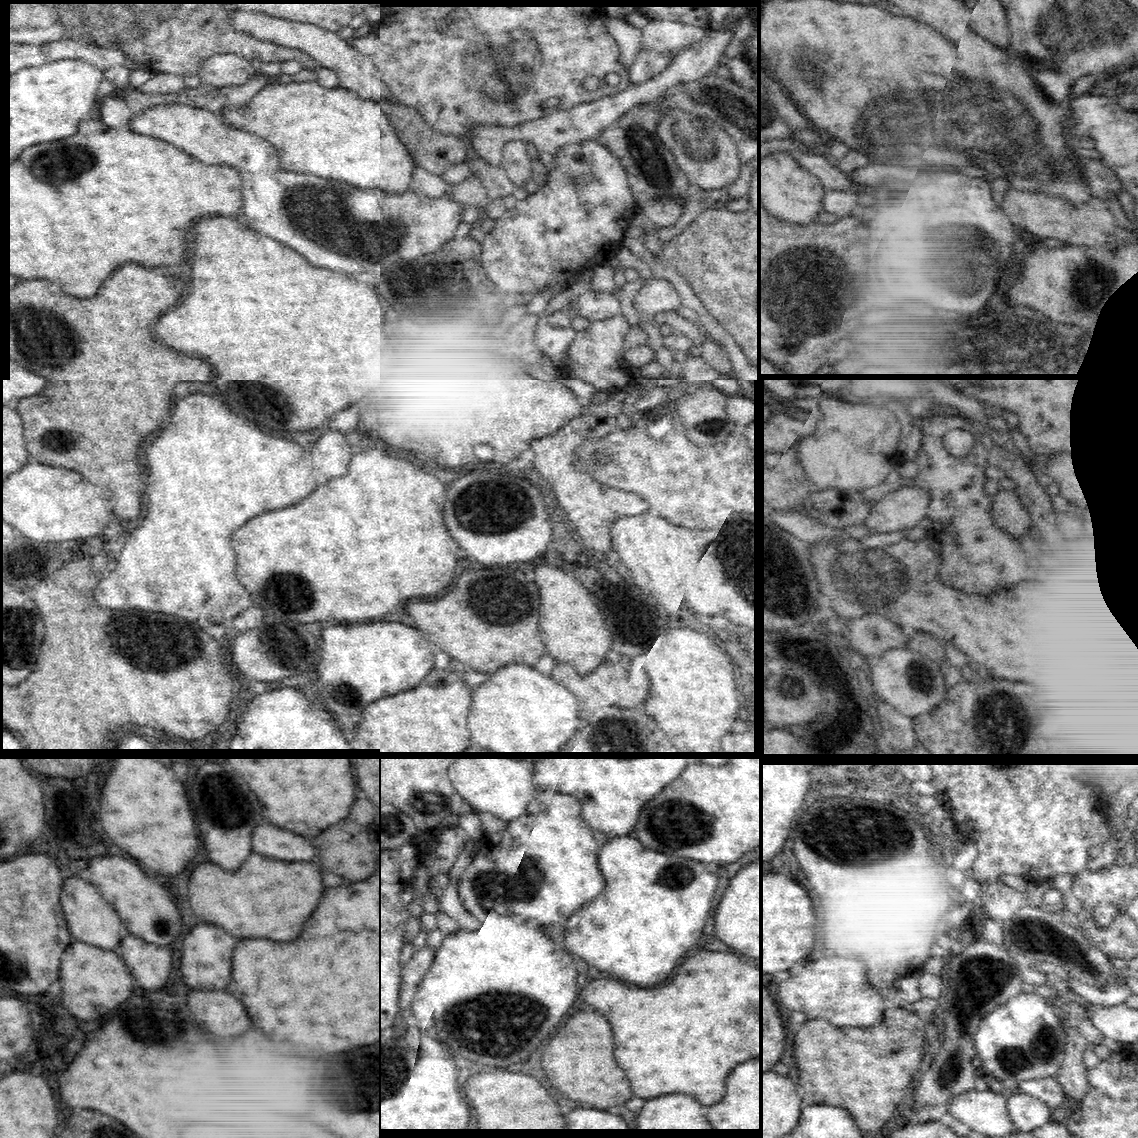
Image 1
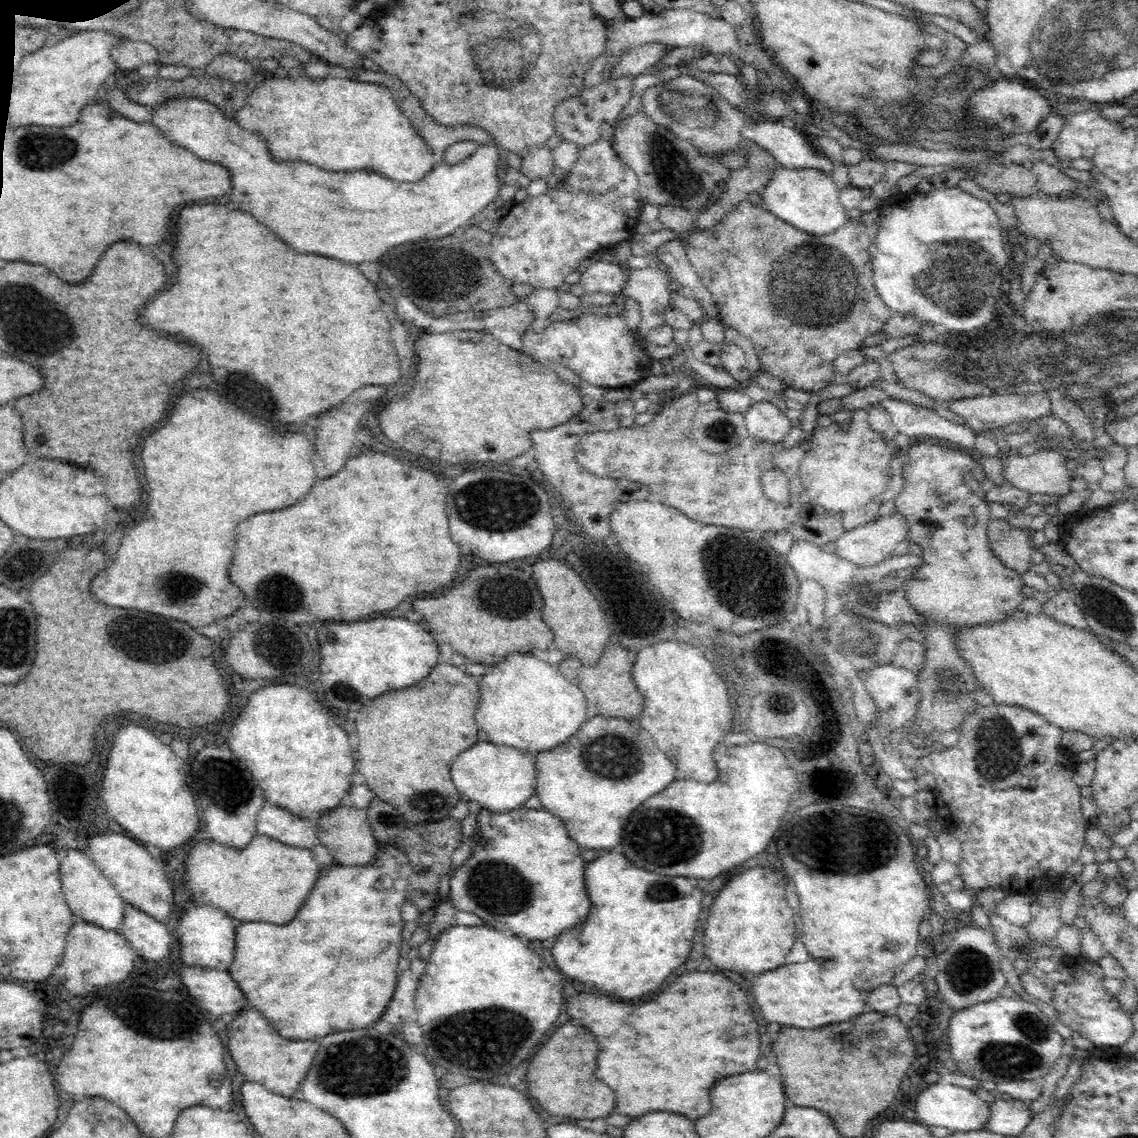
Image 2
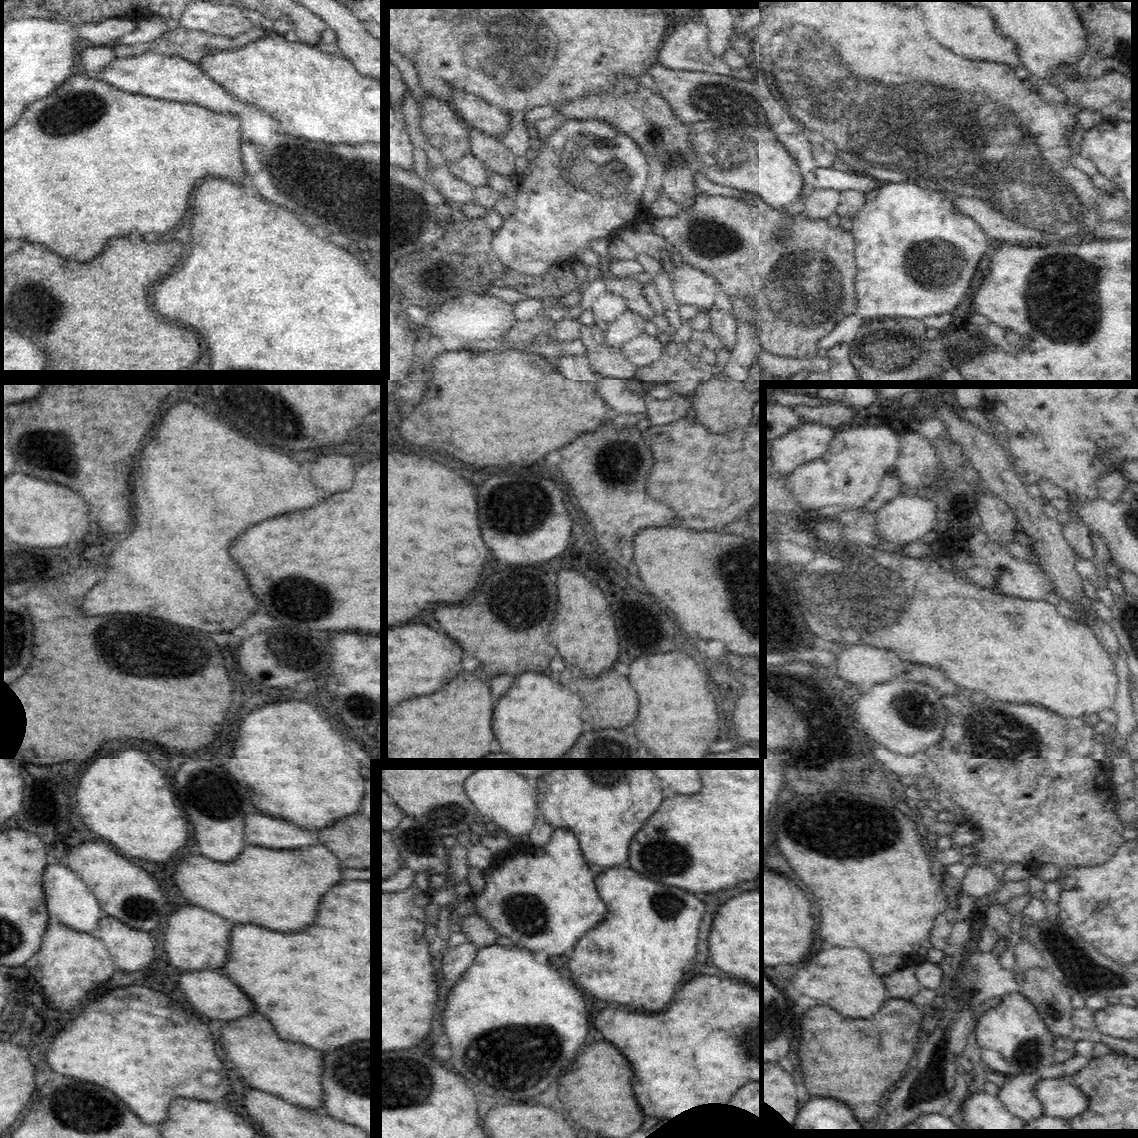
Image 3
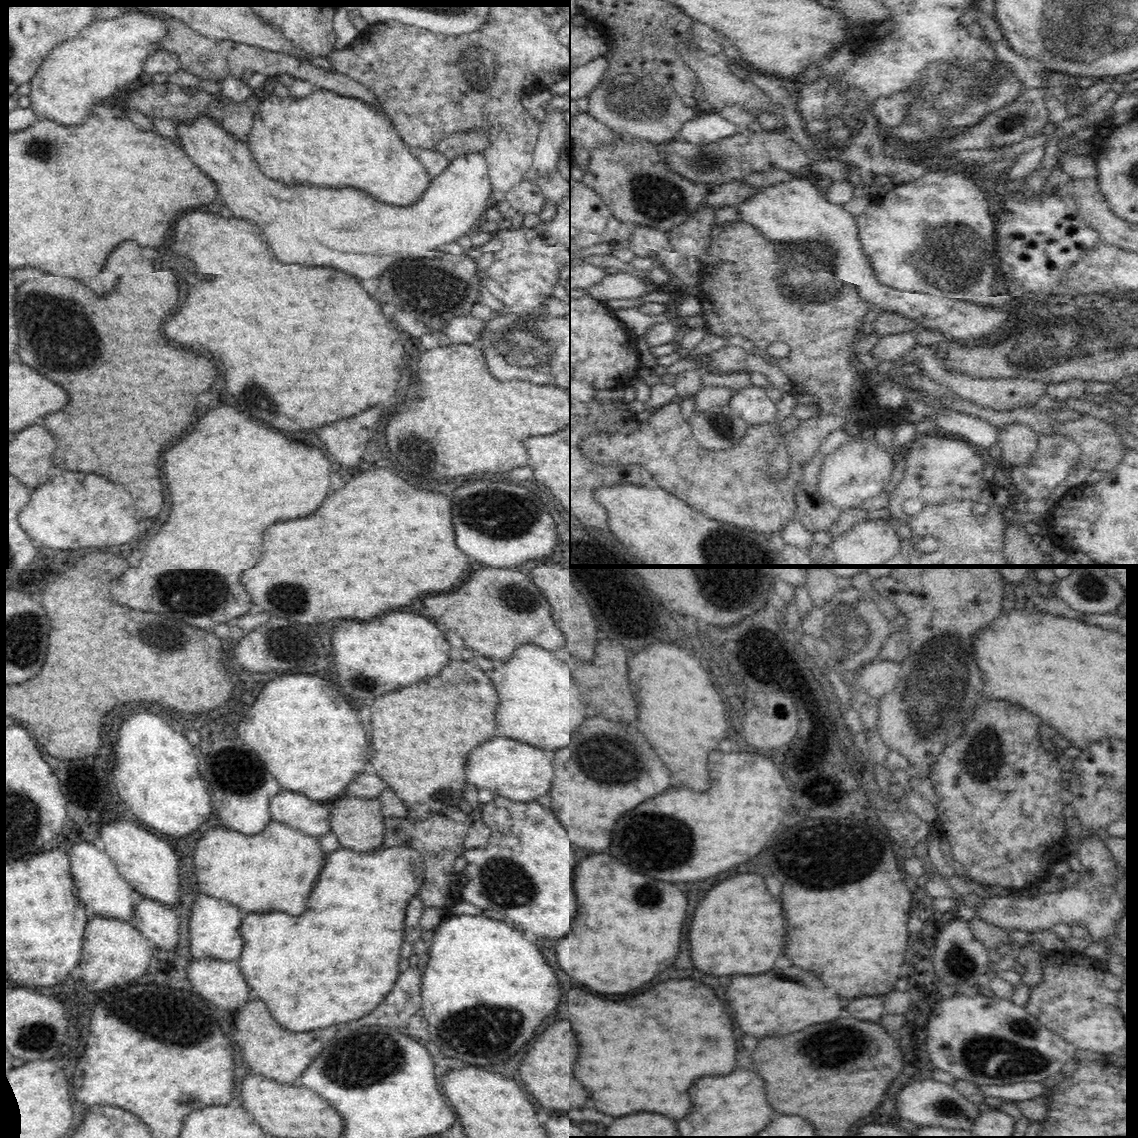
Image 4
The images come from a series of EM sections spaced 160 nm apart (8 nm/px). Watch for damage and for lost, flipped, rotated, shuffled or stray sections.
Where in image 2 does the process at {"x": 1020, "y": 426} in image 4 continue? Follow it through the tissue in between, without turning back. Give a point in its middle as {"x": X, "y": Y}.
{"x": 1046, "y": 472}

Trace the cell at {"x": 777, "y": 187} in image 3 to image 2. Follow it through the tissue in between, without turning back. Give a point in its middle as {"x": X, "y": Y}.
{"x": 807, "y": 198}

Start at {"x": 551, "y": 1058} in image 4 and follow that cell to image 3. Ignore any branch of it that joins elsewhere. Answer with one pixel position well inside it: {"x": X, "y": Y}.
{"x": 598, "y": 1084}

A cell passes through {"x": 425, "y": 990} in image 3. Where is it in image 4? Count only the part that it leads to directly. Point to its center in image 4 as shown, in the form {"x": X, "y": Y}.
{"x": 335, "y": 963}

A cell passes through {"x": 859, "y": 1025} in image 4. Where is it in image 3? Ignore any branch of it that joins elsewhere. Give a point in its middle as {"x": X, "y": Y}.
{"x": 855, "y": 1060}

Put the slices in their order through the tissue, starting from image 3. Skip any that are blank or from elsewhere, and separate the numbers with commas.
3, 1, 2, 4

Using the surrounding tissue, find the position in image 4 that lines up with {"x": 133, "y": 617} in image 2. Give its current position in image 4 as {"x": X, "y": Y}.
{"x": 154, "y": 618}

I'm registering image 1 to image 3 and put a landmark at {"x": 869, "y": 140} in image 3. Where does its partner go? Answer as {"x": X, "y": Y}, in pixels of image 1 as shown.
{"x": 879, "y": 145}

